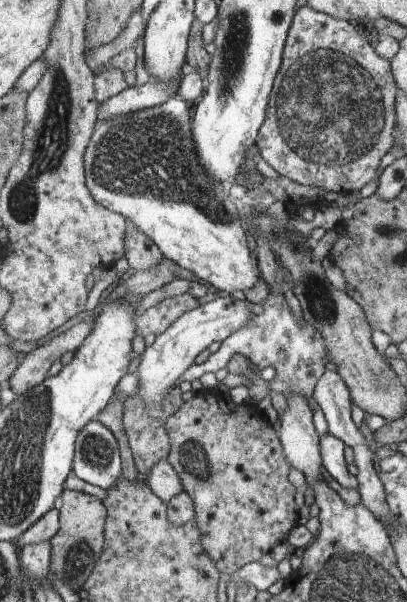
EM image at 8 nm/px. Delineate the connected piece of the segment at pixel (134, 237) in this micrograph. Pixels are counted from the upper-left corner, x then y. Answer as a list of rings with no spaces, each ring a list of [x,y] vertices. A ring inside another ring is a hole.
[[[131,219],[127,220],[127,239],[124,245],[129,266],[136,270],[149,270],[164,258],[162,250]]]

